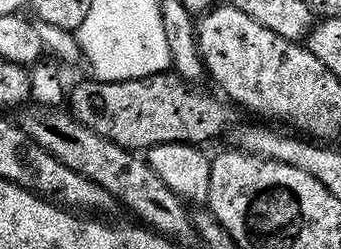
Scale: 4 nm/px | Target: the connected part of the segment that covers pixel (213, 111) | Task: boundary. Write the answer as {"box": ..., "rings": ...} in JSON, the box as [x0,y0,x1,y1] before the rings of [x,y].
{"box":[71,73,235,153],"rings":[[[175,73],[122,83],[88,82],[71,91],[77,118],[99,133],[99,137],[107,137],[107,141],[134,153],[146,153],[152,147],[203,145],[225,135],[235,123],[234,108],[224,98],[216,99],[200,91],[200,86],[180,79]]]}

